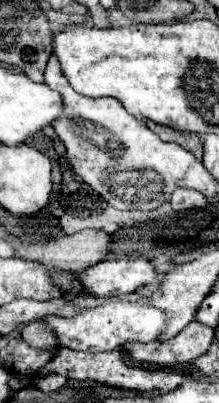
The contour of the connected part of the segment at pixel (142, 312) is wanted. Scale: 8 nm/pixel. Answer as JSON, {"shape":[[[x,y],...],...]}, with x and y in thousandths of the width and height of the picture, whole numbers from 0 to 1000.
{"shape":[[[525,744],[461,754],[443,764],[406,764],[361,774],[333,789],[297,784],[224,784],[205,799],[260,824],[269,854],[324,868],[388,868],[388,873],[479,873],[553,864],[580,849],[699,849],[753,824],[763,784],[735,764],[708,764],[662,749],[626,744]]]}

